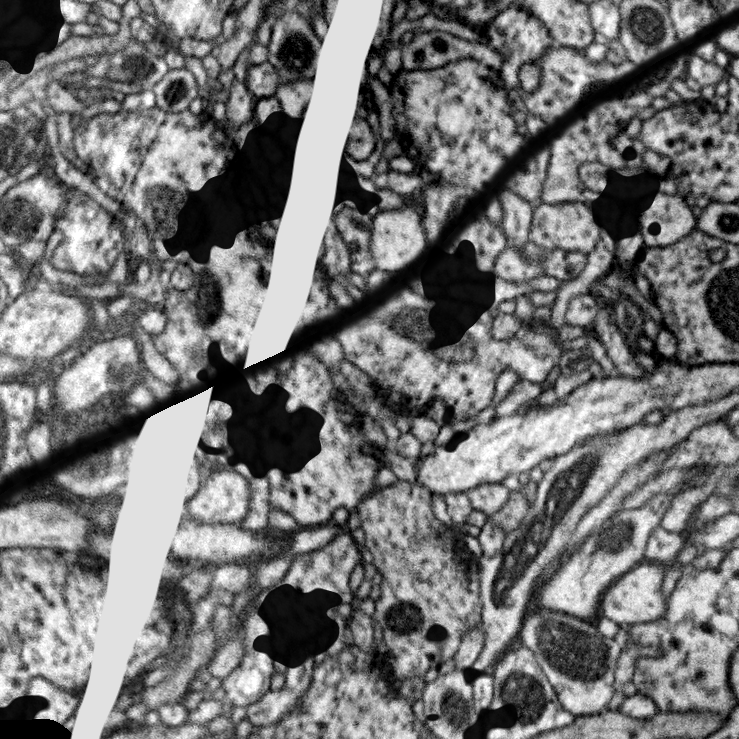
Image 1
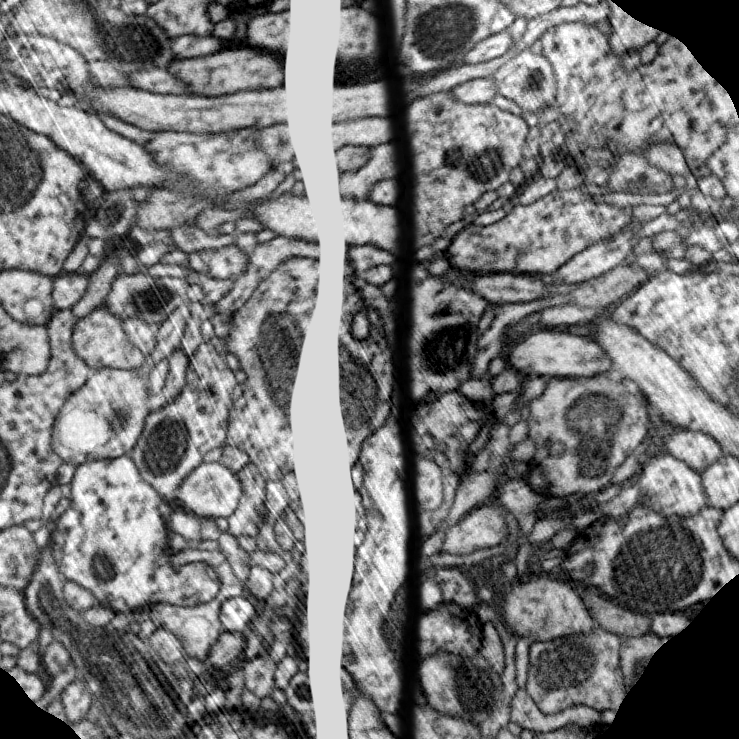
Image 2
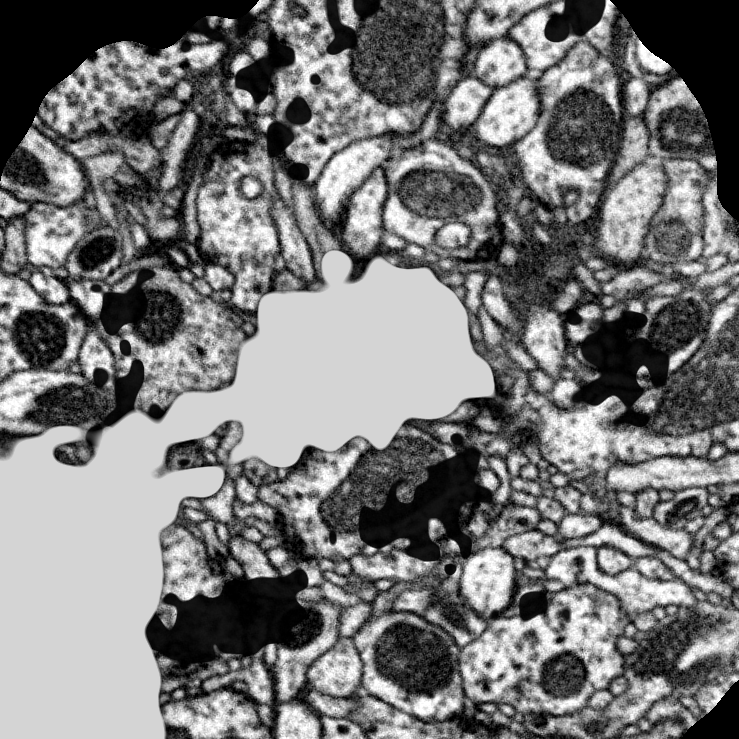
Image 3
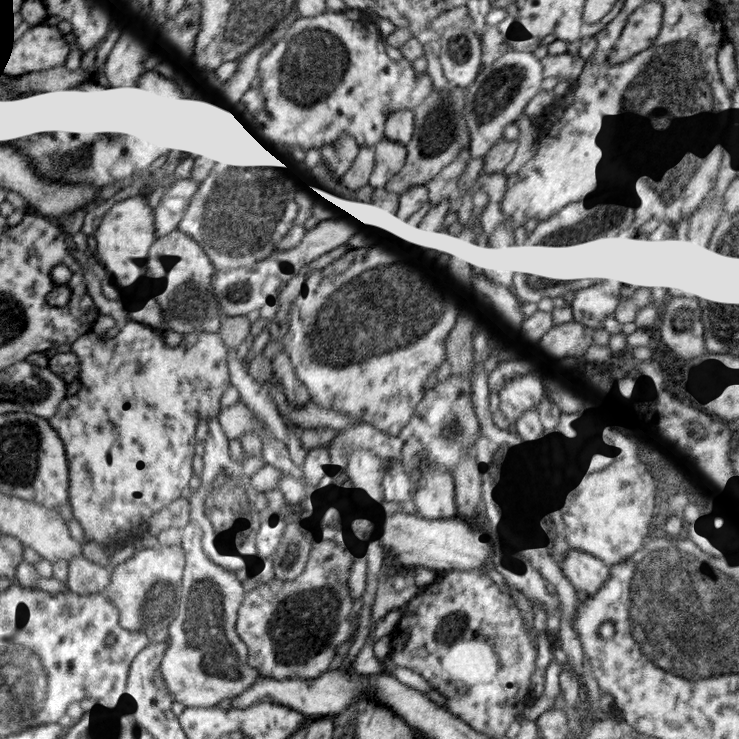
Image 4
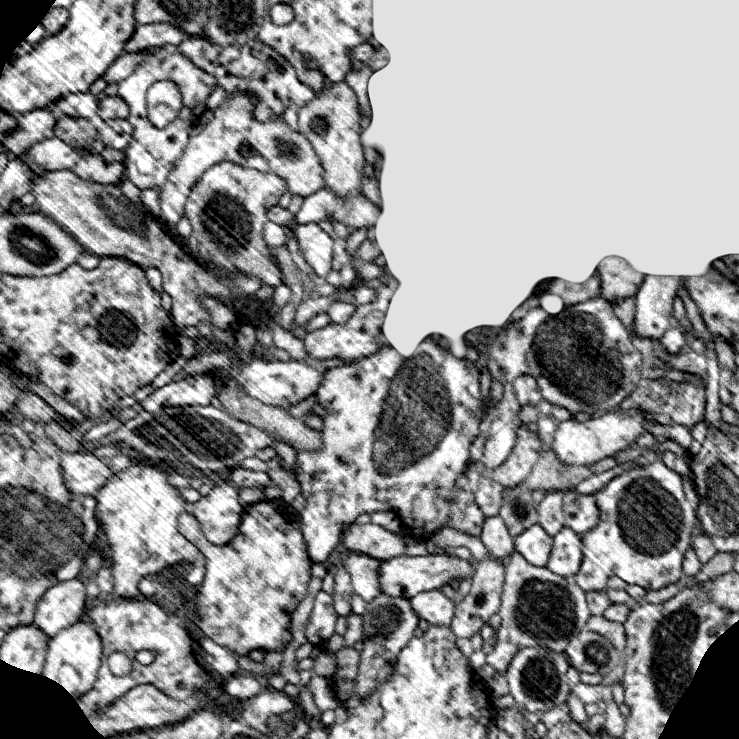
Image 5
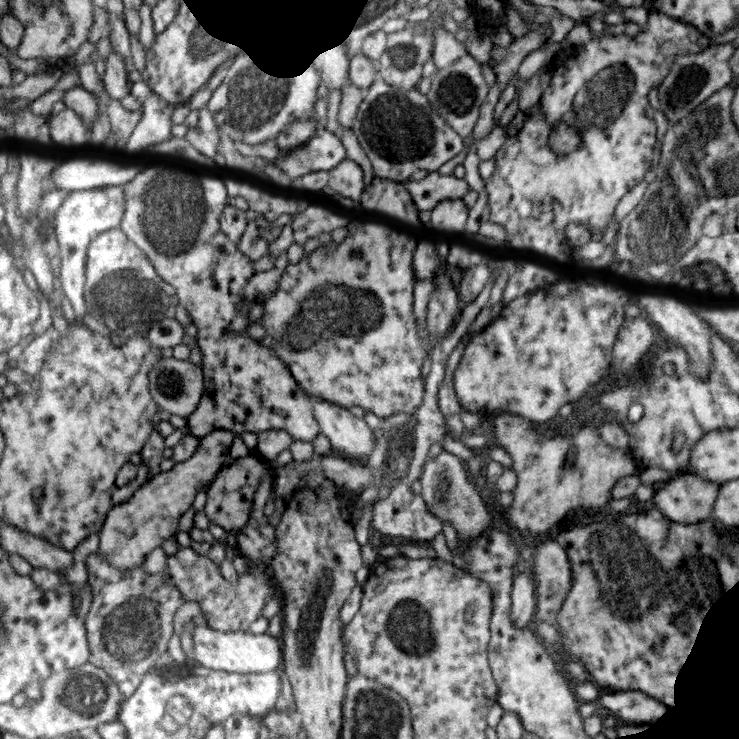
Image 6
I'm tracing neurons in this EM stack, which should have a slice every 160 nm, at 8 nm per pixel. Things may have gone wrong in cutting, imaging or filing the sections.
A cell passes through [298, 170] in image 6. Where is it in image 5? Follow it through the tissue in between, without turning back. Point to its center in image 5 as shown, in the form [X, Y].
[564, 559]

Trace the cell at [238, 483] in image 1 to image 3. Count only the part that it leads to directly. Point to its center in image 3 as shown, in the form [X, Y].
[362, 222]

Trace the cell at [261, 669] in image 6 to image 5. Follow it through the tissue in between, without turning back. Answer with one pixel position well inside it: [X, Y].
[233, 135]

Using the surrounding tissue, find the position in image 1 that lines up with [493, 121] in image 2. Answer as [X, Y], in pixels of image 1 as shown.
[426, 655]

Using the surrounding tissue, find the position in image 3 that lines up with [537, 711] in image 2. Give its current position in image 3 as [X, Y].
[715, 245]

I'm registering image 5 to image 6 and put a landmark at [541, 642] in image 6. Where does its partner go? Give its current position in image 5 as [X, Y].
[19, 430]

